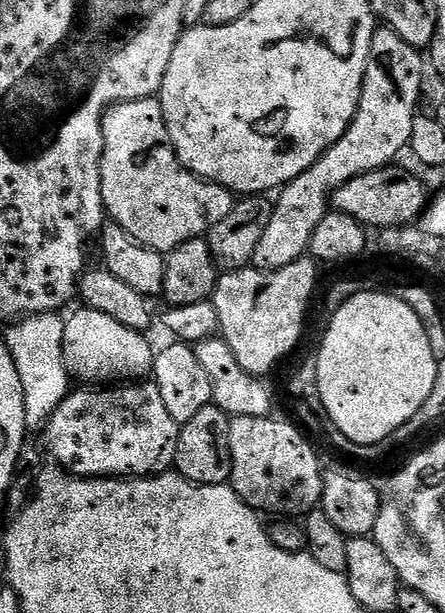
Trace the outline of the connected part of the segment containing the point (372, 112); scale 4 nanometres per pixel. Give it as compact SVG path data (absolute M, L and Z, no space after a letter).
M390 26L374 29L357 114L345 135L318 162L311 164L307 172L288 182L276 195L278 198L275 198L271 224L267 224L267 232L263 232L259 248L255 248L253 266L256 269L278 270L298 261L308 251L319 220L329 213L330 198L334 192L360 174L390 165L396 159L393 157L408 147L411 124L419 113L417 101L421 98L425 66L427 70L426 59L424 62L421 57L422 51L407 44L407 40L403 40L403 36L395 33Z

